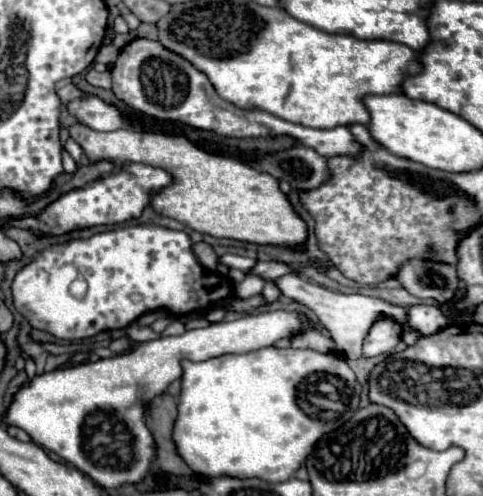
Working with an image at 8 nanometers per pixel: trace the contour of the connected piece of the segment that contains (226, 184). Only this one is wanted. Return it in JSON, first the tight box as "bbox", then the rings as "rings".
{"bbox":[69,123,307,251],"rings":[[[83,123],[71,125],[69,133],[89,159],[117,159],[121,167],[127,163],[147,163],[169,171],[173,175],[173,185],[157,193],[151,207],[195,231],[257,245],[287,245],[295,251],[303,249],[307,241],[307,223],[297,215],[287,195],[279,189],[279,181],[247,163],[207,153],[183,135],[147,133],[129,128],[99,133]]]}

